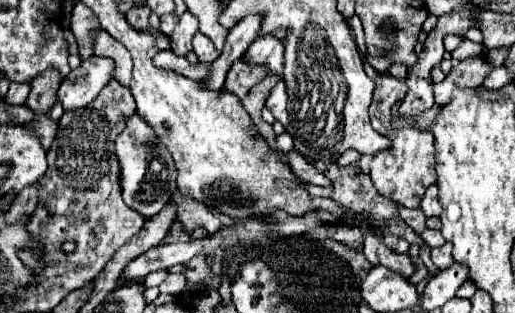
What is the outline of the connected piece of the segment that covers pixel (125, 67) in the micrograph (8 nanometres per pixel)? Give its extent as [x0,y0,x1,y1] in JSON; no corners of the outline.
[94,27,133,84]

